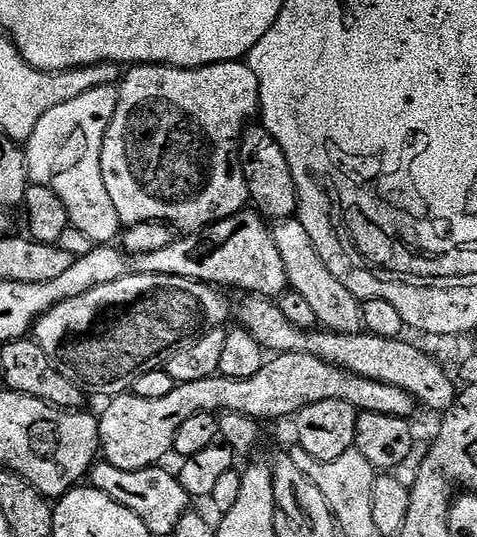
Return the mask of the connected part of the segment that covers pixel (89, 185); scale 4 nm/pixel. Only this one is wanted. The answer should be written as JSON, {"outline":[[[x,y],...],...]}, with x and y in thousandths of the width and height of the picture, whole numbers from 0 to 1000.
{"outline":[[[243,160],[195,162],[178,177],[128,192],[128,199],[111,199],[111,207],[94,207],[69,251],[52,264],[59,331],[111,356],[111,363],[136,378],[155,432],[176,434],[191,453],[233,453],[254,434],[245,391],[237,387],[237,371],[229,371],[212,326],[216,261],[247,197]]]}

